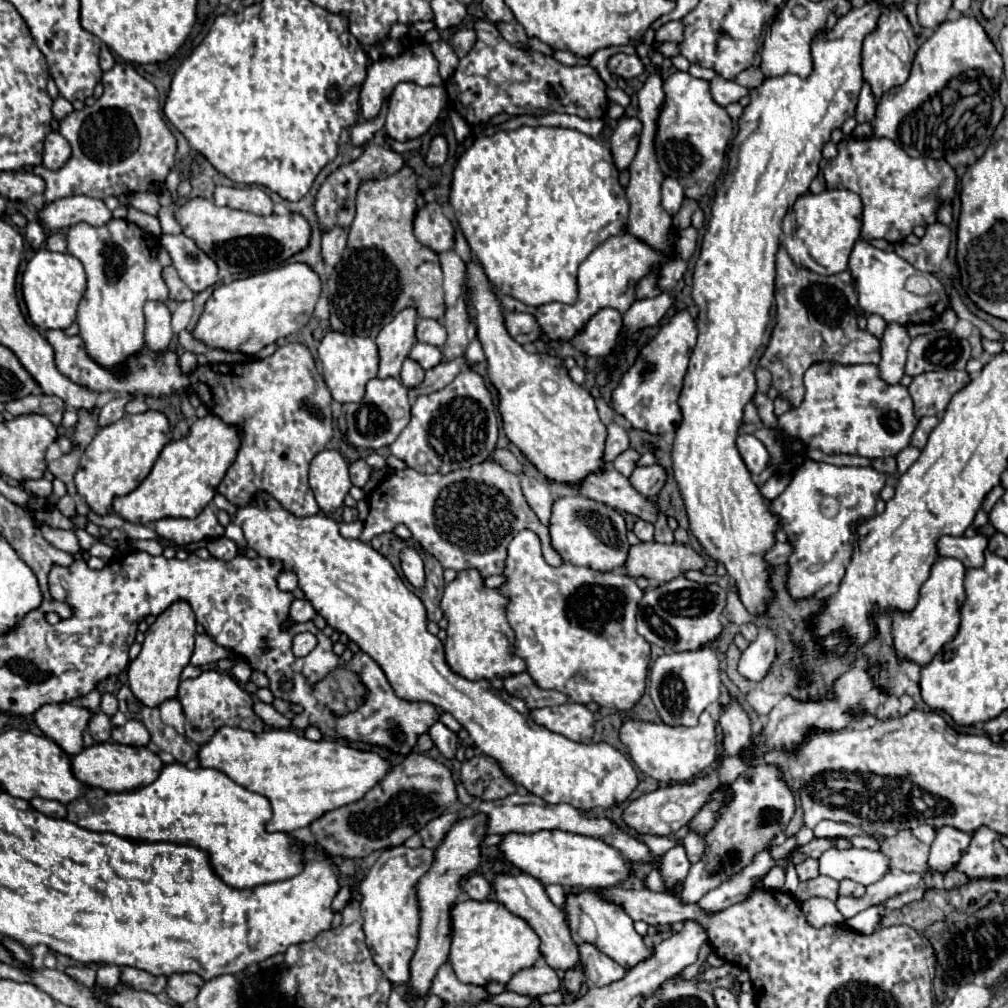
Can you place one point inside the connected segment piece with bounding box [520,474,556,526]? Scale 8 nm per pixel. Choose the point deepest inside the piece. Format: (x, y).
(539, 496)

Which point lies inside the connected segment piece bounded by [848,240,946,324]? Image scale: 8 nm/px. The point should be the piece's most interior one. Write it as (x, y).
(880, 276)

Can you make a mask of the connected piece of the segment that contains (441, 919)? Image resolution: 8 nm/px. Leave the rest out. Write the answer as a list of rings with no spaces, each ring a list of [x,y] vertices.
[[[476,814],[472,818],[458,820],[450,832],[446,834],[444,842],[436,848],[434,864],[430,872],[418,882],[418,902],[420,902],[420,940],[418,948],[410,960],[410,982],[408,982],[408,998],[424,998],[430,990],[432,978],[438,972],[438,968],[448,960],[448,948],[450,948],[450,908],[460,896],[460,880],[466,878],[470,872],[474,872],[480,864],[480,842],[484,840],[487,817],[484,814]]]

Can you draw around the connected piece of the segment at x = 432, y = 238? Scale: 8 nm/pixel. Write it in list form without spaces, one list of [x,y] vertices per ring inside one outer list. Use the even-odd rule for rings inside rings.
[[[428,202],[416,212],[414,234],[434,252],[444,252],[454,246],[454,222],[444,216],[438,202]]]

